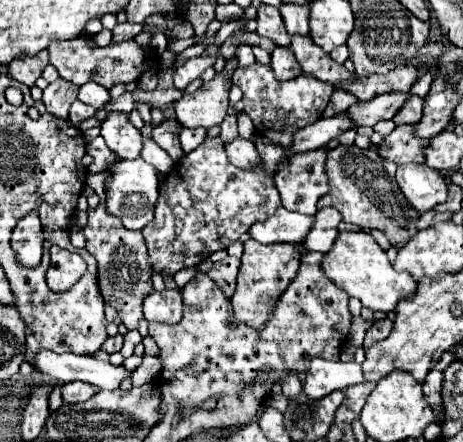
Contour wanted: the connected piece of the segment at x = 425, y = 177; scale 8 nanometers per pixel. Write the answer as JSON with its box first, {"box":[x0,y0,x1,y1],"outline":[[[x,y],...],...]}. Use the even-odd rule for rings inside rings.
{"box":[397,163,447,213],"outline":[[[407,163],[397,167],[397,185],[417,213],[425,213],[447,199],[447,185],[439,171],[427,165]]]}

